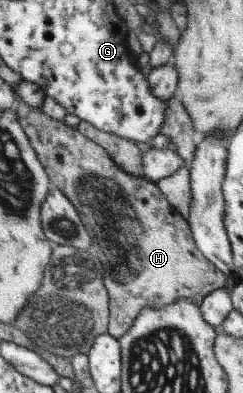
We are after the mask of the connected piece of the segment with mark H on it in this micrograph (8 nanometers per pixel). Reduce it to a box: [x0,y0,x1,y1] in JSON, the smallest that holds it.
[16,98,226,339]

